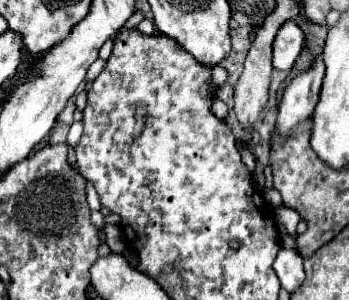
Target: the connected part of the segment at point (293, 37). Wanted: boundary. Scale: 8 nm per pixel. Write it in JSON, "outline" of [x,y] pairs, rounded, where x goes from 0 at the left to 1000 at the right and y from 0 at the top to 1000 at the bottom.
{"outline":[[[822,70],[794,103],[782,137],[782,223],[799,237],[828,237],[868,163],[874,110],[845,70]]]}

